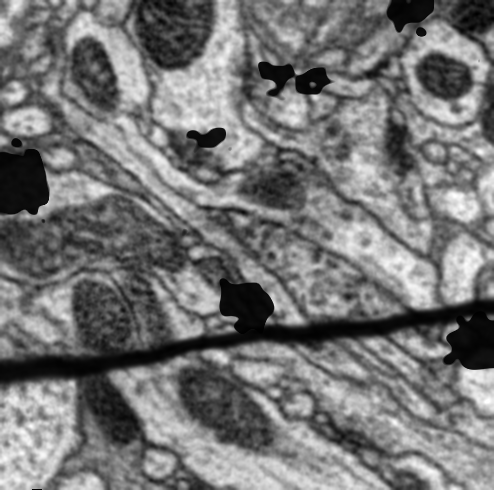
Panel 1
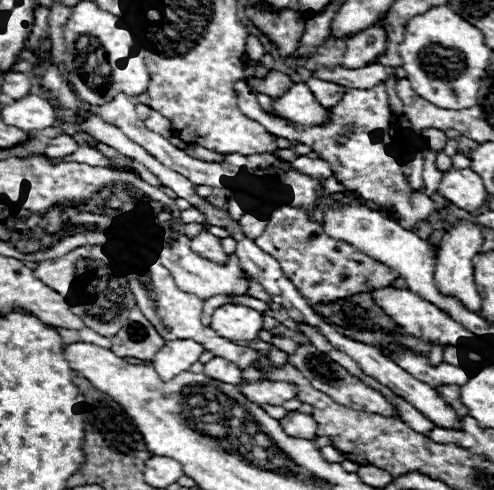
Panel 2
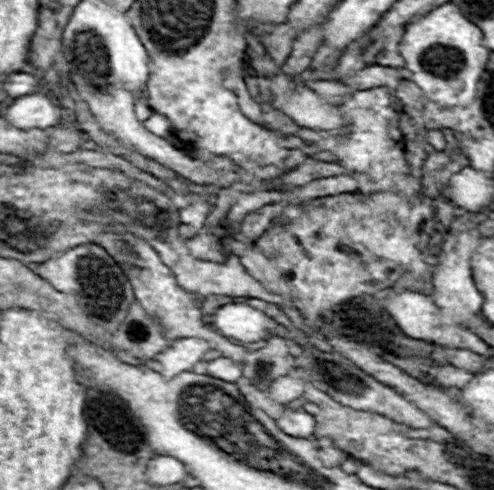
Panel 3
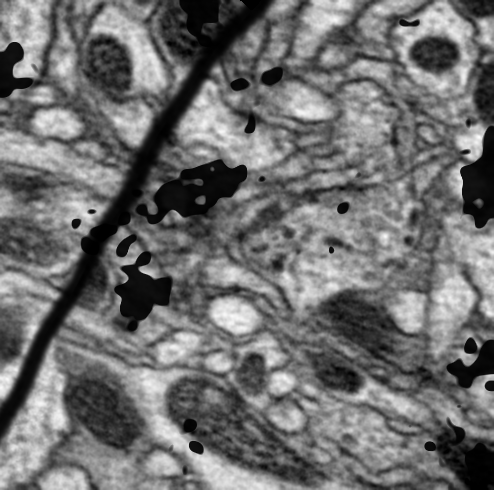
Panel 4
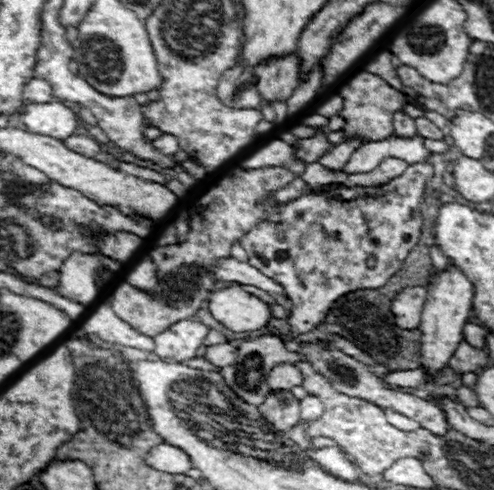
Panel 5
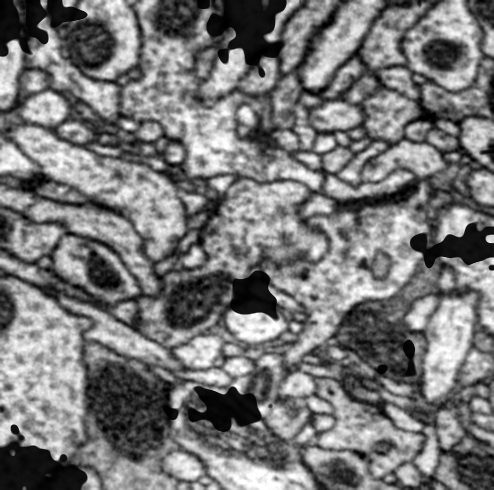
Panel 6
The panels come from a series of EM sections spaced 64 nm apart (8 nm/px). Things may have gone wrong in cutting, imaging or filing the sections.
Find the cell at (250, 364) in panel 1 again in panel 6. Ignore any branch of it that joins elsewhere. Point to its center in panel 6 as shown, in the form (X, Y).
(301, 385)

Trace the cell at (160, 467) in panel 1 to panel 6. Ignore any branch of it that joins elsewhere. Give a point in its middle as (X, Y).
(185, 466)

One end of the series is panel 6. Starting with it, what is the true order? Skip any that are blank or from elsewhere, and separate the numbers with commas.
6, 5, 4, 3, 2, 1

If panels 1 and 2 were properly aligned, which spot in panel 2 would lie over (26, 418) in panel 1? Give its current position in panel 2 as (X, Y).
(29, 444)

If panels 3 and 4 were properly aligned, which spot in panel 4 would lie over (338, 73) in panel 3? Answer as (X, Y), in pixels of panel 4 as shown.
(321, 61)

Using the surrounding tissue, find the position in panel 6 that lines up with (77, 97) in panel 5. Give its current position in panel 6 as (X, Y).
(67, 86)

